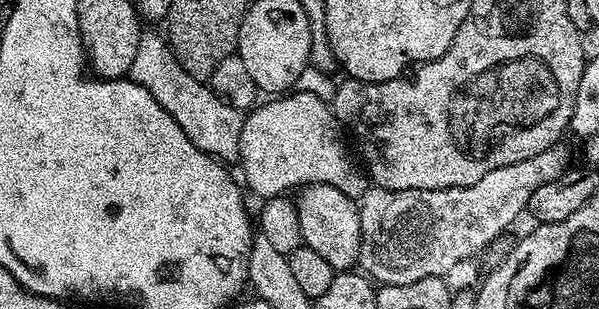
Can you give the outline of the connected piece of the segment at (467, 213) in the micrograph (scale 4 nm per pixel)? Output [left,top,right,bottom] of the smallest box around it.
[359,142,570,286]

